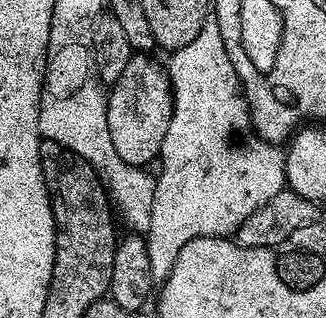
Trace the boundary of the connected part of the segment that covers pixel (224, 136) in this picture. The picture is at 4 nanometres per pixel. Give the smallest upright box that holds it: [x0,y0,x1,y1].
[144,17,287,281]

